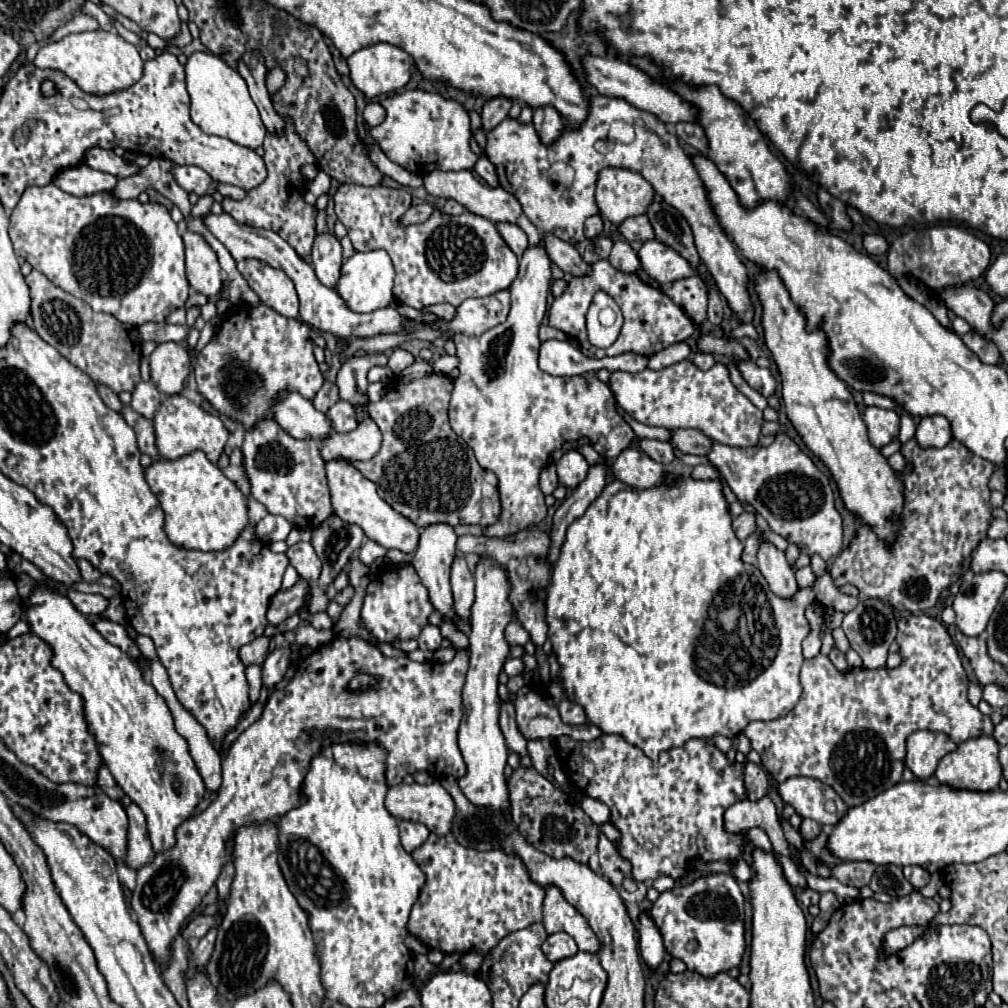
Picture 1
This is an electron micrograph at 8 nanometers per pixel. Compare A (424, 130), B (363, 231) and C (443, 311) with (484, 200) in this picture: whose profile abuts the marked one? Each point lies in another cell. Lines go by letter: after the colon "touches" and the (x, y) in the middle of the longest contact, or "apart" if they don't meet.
A: touches (446, 170)
B: touches (480, 216)
C: apart

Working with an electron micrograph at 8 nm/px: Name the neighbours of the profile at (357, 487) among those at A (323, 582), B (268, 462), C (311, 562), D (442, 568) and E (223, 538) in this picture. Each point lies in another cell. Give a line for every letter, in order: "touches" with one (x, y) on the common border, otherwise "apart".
A: touches (352, 523)
B: touches (328, 488)
C: apart
D: touches (417, 541)
E: apart

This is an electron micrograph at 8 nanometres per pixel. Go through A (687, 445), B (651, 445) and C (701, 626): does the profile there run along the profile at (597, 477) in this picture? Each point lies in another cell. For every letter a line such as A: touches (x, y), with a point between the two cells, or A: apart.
A: apart
B: apart
C: touches (574, 520)

